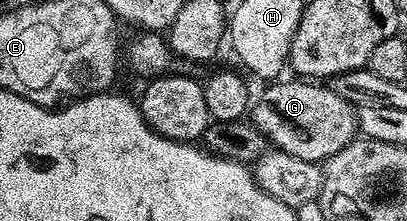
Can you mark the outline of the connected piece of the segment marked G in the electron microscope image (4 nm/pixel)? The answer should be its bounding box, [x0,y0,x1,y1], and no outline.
[249,80,357,164]

